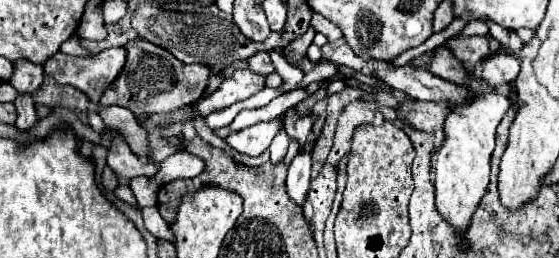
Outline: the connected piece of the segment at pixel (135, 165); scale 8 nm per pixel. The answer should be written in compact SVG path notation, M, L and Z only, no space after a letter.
M114 141L108 153L108 167L118 175L118 187L116 187L116 197L128 201L130 205L136 205L134 193L130 189L130 181L138 175L156 175L158 171L158 163L152 161L142 161L138 159L130 147L124 141Z

